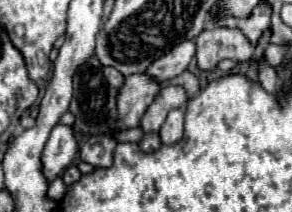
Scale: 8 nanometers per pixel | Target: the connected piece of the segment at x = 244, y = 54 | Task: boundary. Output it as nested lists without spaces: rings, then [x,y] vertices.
[[[211,27],[203,29],[195,39],[197,45],[197,65],[207,71],[213,69],[221,59],[233,59],[237,63],[249,61],[255,47],[239,29]]]

